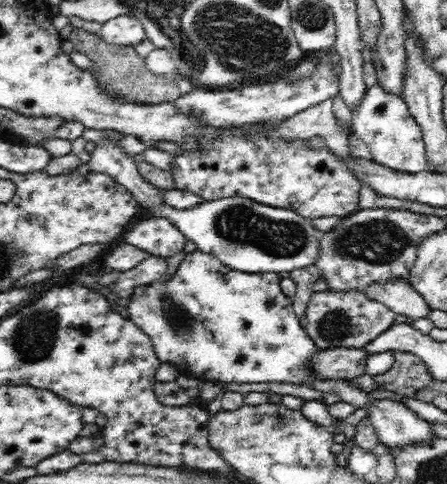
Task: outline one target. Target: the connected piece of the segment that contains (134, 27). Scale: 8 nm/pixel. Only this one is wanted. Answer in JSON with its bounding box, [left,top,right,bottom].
[101,15,147,48]

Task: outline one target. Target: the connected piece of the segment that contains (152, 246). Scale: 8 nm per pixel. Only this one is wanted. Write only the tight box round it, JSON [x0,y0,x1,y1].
[121,215,185,258]

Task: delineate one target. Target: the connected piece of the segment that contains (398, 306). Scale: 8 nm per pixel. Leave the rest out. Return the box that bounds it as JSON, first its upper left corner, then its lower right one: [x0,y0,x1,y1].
[365,276,431,319]

